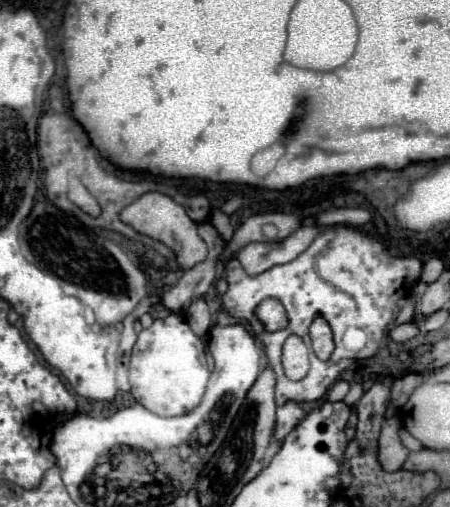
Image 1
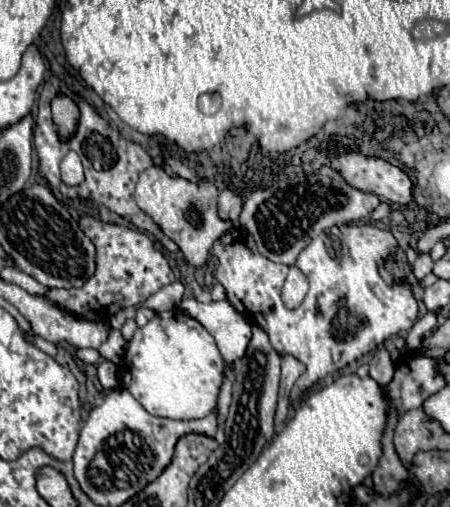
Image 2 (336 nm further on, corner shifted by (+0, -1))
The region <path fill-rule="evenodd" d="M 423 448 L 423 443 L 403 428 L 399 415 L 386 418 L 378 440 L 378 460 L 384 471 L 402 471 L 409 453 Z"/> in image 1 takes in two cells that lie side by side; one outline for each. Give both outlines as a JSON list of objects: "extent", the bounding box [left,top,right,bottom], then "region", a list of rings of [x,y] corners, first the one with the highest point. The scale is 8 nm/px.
[{"extent":[378,415,410,472],"region":[[[399,415],[386,418],[378,440],[378,460],[386,472],[402,471],[410,449],[407,449],[400,438],[402,422]]]},{"extent":[400,427,424,452],"region":[[[402,427],[400,430],[400,438],[401,442],[403,442],[403,445],[407,447],[407,449],[410,449],[410,452],[417,452],[417,451],[422,451],[424,448],[423,443],[419,441],[419,439],[416,439],[409,433],[409,431],[406,431],[405,428]]]}]

